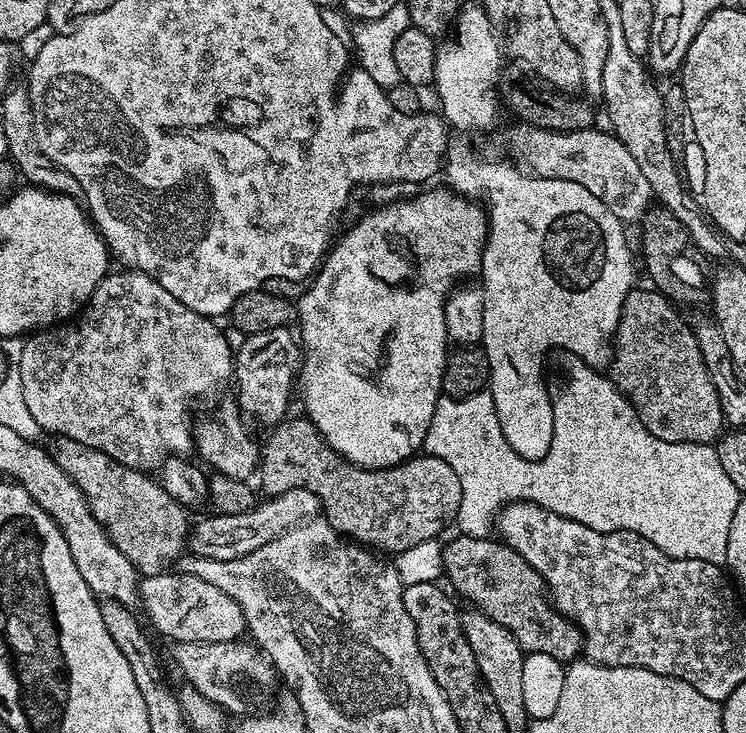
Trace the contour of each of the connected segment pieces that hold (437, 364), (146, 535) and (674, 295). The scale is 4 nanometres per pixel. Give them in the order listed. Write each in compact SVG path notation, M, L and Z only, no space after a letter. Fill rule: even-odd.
M442 186L442 188L432 188L429 192L420 192L417 196L410 197L409 200L396 200L393 204L384 204L381 208L376 208L373 212L366 213L340 241L338 240L339 239L331 245L330 251L325 255L318 271L311 277L310 283L307 285L309 288L305 290L304 297L301 298L300 304L298 300L298 324L300 320L300 332L298 328L298 336L302 341L302 363L298 373L298 392L299 395L300 392L304 395L303 415L311 420L312 425L324 435L326 443L328 443L342 459L349 460L351 464L357 464L359 468L393 468L395 464L402 464L405 460L412 459L412 457L417 455L424 447L426 430L430 426L430 418L434 416L434 406L439 402L442 395L444 368L447 366L447 360L450 353L450 341L448 339L448 331L446 330L444 304L448 300L448 293L451 292L453 288L457 287L461 282L467 281L464 280L467 276L475 277L477 273L479 273L480 267L482 266L482 258L484 257L484 247L488 242L488 214L475 199L469 198L459 191L453 191L452 188L448 186Z
M65 436L55 437L50 453L70 479L82 490L94 518L106 530L106 534L130 558L141 577L156 576L169 571L172 563L181 559L190 531L189 513L151 475L130 468L119 459L91 448L82 442L74 442Z
M653 206L648 209L644 219L639 221L639 228L644 264L648 267L649 274L652 275L653 282L651 283L655 291L663 292L677 306L707 305L710 300L710 292L706 287L706 280L704 284L704 268L700 265L702 256L696 251L696 245L689 238L686 226L682 226L682 222L678 222L678 218L670 214L670 210L666 210L663 206Z

